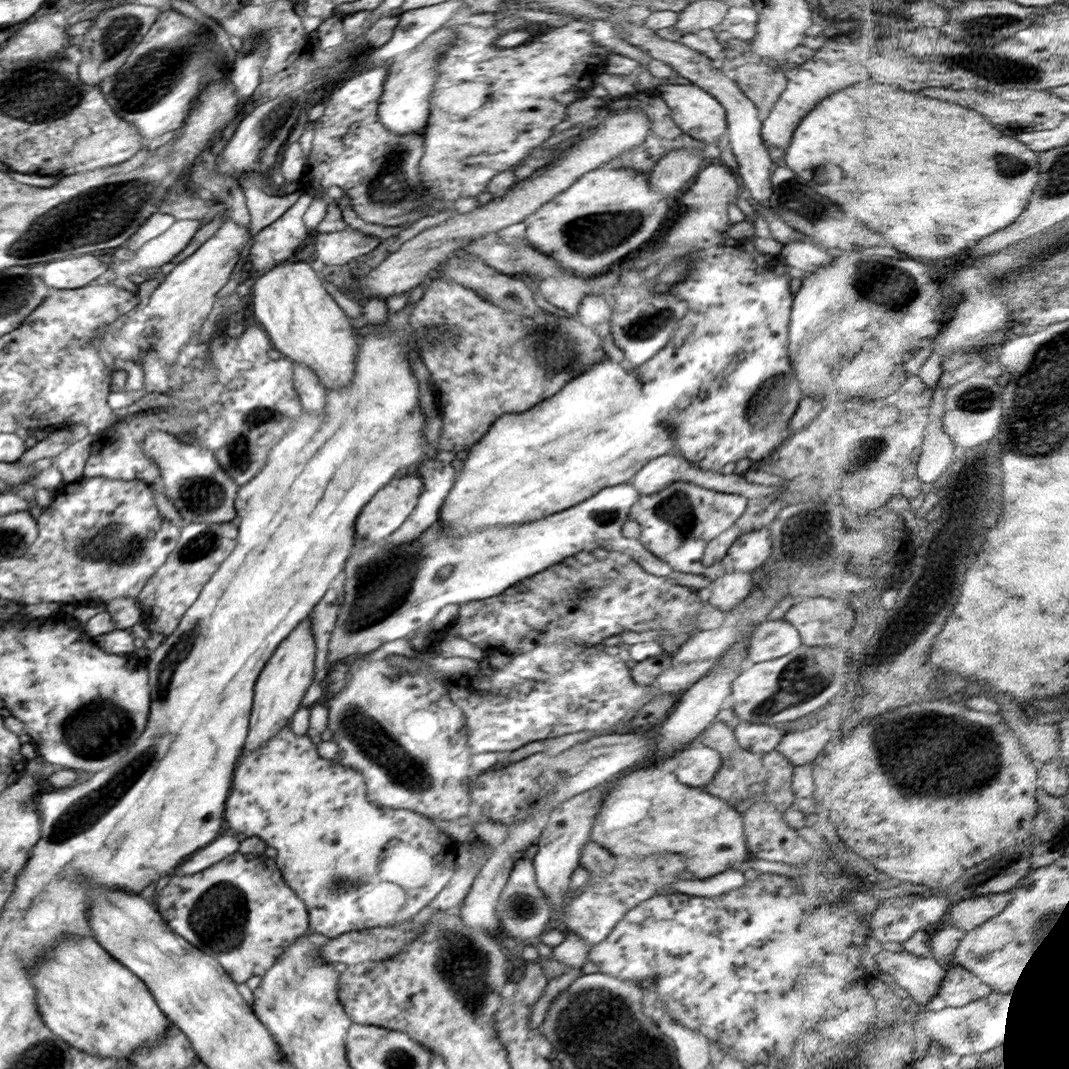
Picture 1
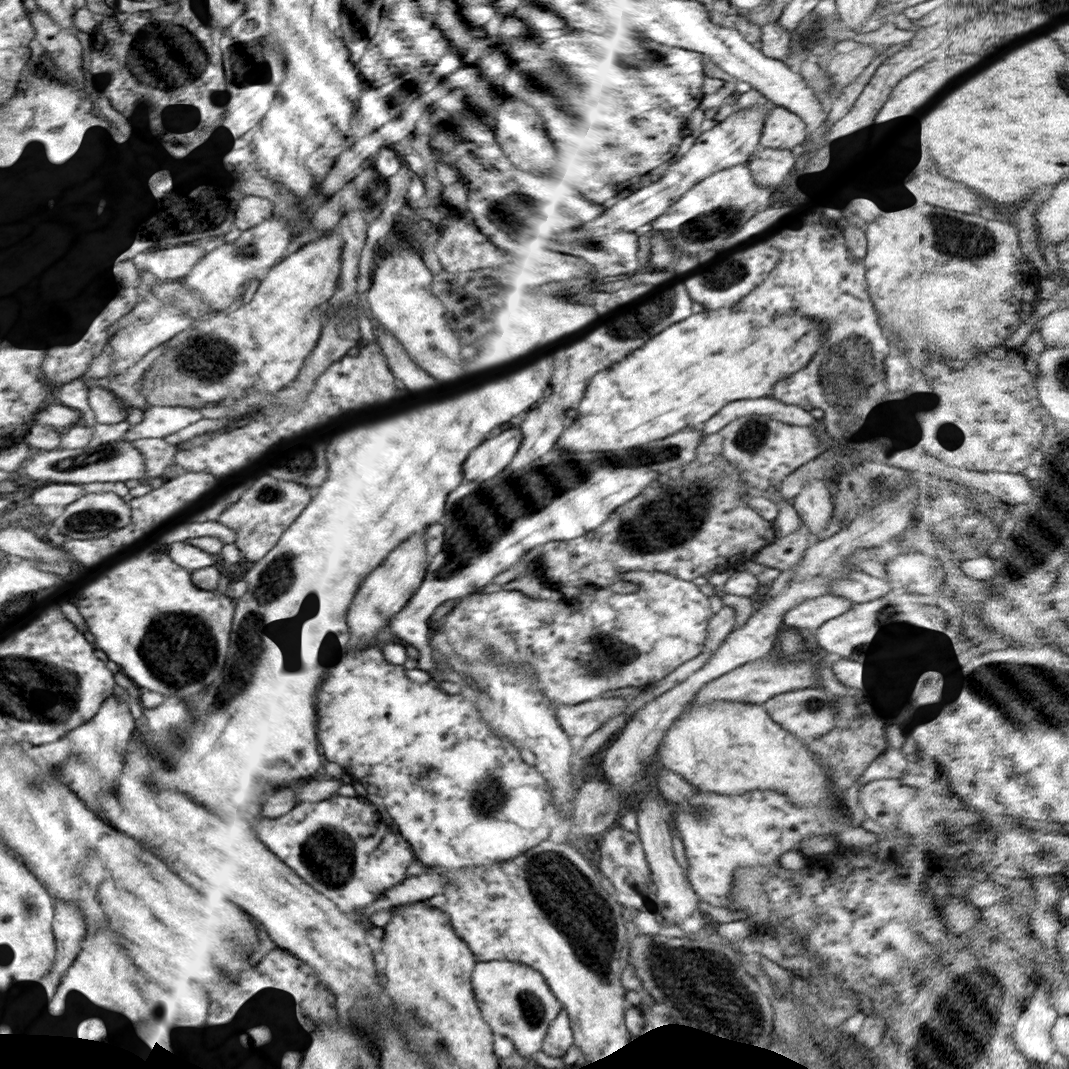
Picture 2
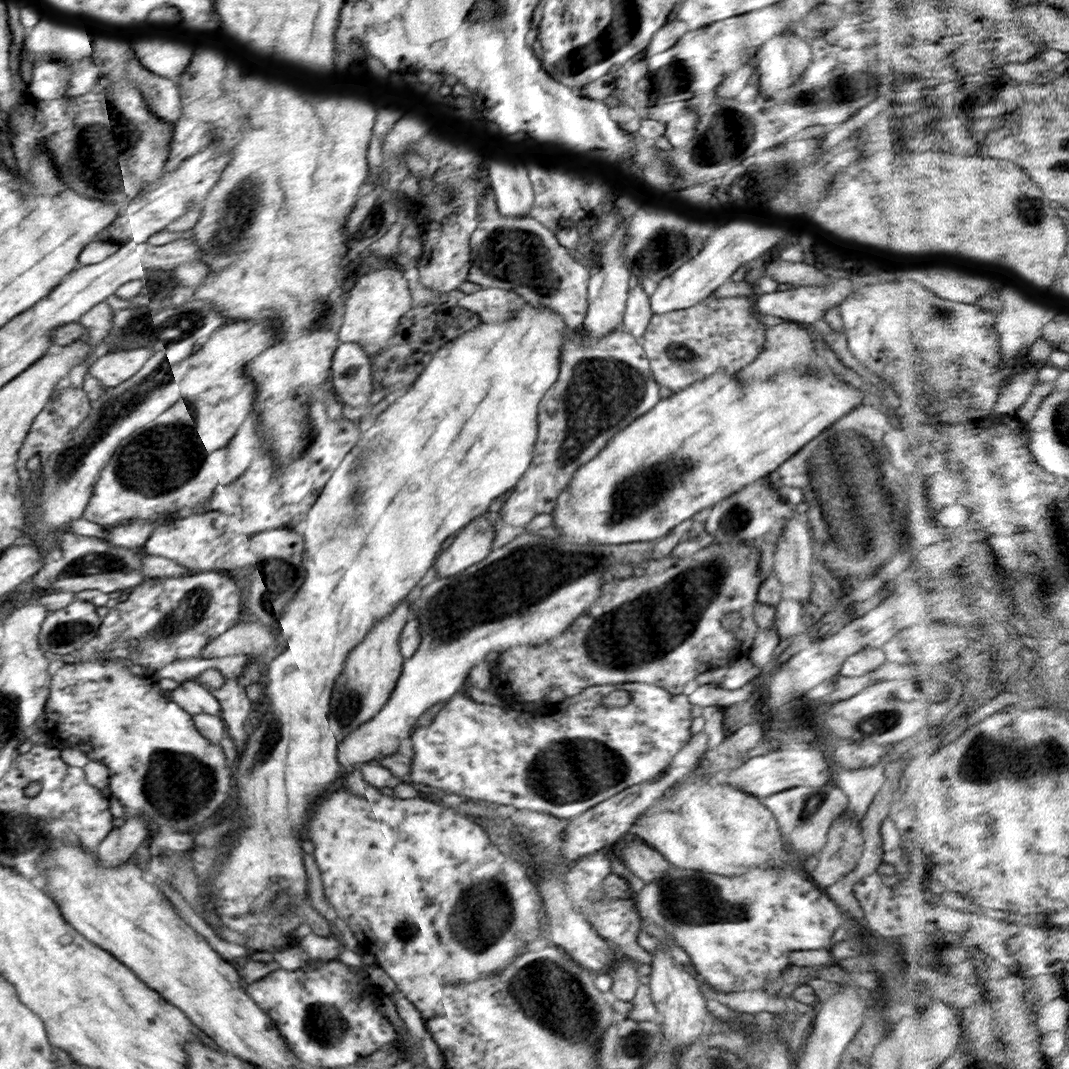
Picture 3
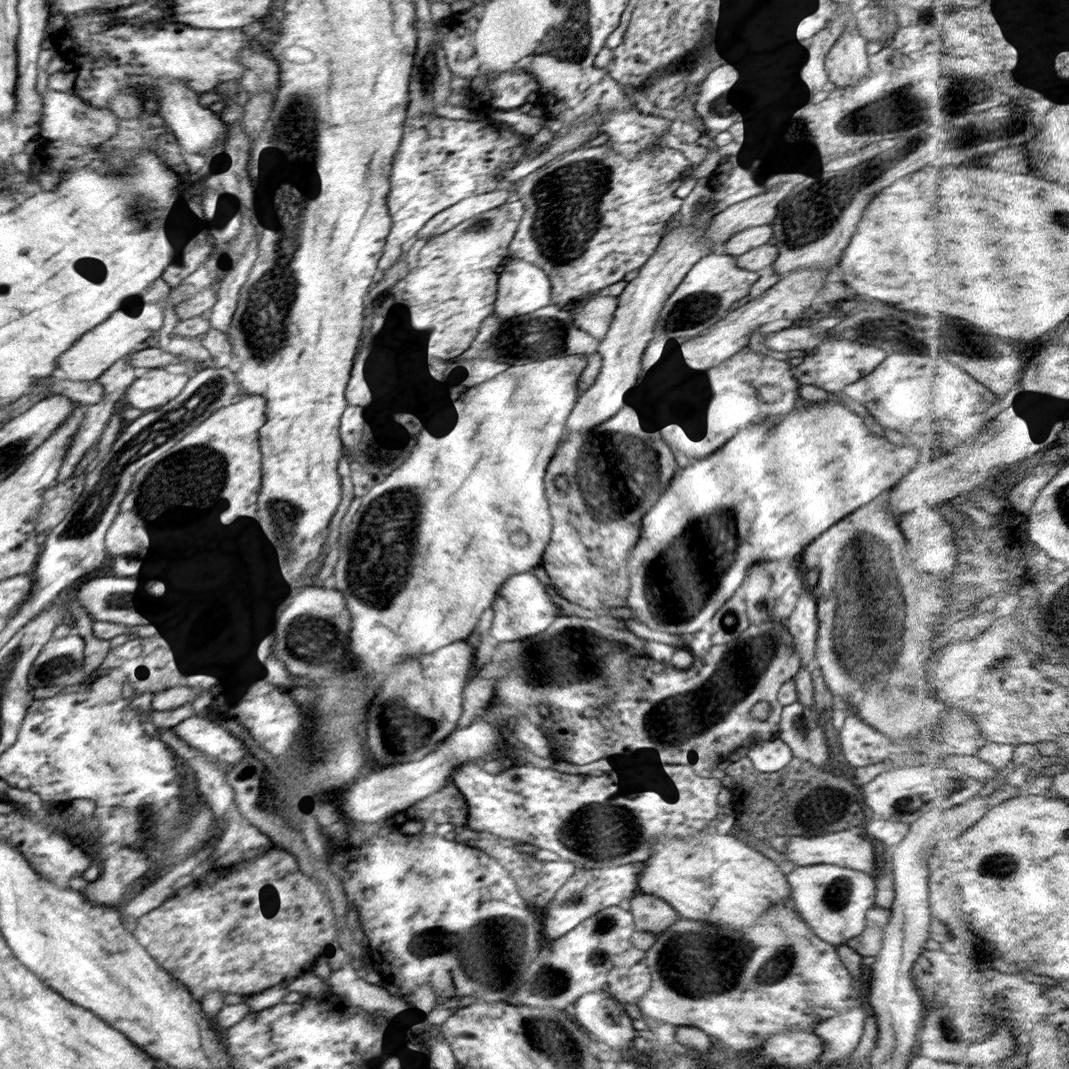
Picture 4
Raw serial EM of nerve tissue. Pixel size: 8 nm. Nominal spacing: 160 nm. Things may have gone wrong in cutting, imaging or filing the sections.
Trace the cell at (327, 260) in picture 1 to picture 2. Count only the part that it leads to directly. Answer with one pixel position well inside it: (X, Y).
(466, 246)

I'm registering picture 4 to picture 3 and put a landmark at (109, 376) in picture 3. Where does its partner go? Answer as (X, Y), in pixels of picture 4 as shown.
(155, 401)

